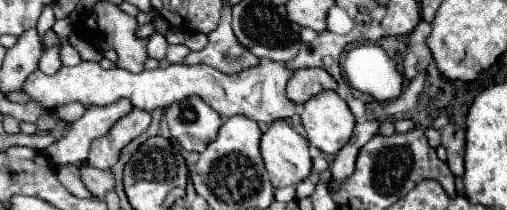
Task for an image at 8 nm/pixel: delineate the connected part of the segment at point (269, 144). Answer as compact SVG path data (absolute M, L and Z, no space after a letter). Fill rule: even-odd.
M283 119L273 121L261 137L261 155L273 187L297 185L311 173L307 139Z

